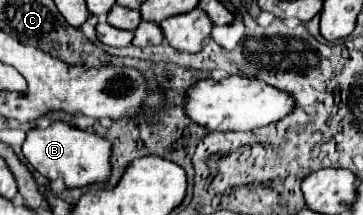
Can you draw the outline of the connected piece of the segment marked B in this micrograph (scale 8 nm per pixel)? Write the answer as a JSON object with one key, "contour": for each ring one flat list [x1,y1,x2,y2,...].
{"contour":[[54,121,46,129,30,129,22,145,26,161,48,181,62,179,68,189,80,189,96,183,106,183,112,173,112,143,96,133,82,131,64,121]]}

